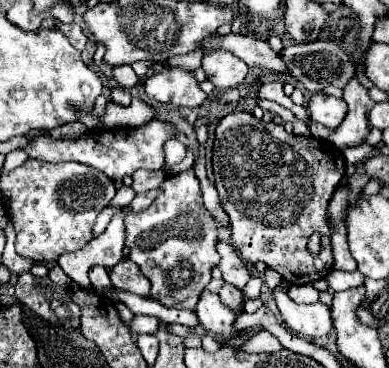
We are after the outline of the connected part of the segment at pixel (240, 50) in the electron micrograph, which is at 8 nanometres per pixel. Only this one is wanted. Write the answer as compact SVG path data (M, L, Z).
M211 33L209 37L205 37L201 41L201 45L197 47L199 51L203 51L205 55L211 51L229 51L233 55L237 55L239 59L243 59L249 67L261 67L273 73L281 73L287 71L285 61L281 59L279 53L271 51L267 41L261 41L253 35L239 35L239 33L229 33L229 35L219 35L219 33Z

